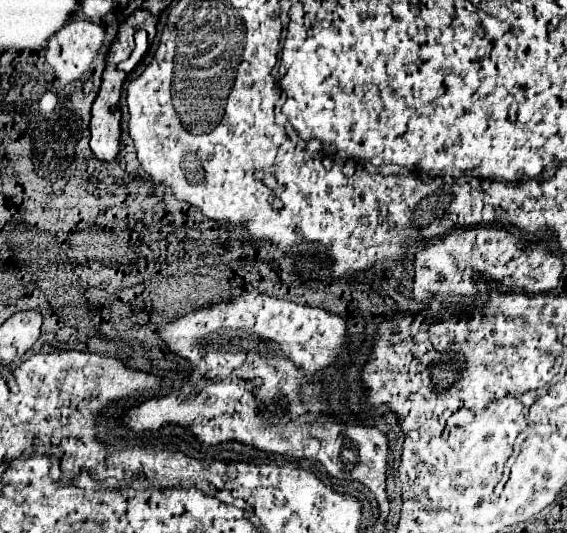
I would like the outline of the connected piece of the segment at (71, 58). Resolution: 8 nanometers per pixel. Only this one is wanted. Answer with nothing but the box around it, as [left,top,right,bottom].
[47,19,105,86]

